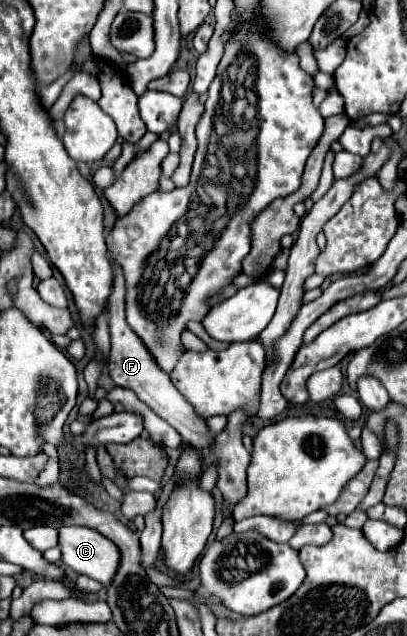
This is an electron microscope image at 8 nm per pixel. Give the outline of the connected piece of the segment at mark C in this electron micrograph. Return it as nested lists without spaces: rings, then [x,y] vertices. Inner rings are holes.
[[[63,525],[59,527],[59,547],[61,561],[69,569],[103,585],[111,583],[119,565],[119,551],[107,537],[89,527]]]

